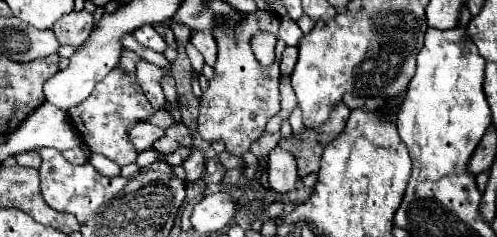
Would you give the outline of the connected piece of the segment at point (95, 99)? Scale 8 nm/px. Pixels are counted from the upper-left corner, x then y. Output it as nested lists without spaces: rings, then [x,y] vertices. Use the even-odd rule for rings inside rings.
[[[114,67],[106,75],[106,79],[94,87],[92,95],[86,101],[82,101],[78,107],[72,107],[68,115],[74,129],[78,131],[78,135],[92,153],[102,153],[114,163],[124,167],[134,163],[138,157],[138,151],[134,151],[134,145],[128,139],[130,127],[134,127],[134,123],[150,119],[154,111],[142,89],[134,83],[134,79],[128,73],[124,73],[120,67]]]

